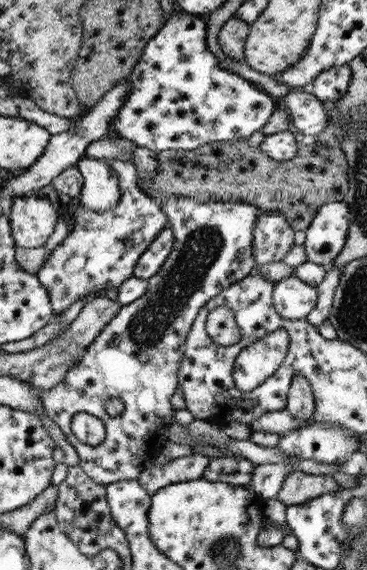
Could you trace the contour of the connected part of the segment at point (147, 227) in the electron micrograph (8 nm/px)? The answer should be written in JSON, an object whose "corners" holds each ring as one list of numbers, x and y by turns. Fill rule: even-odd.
{"corners":[[101,158,101,162,107,162,113,171,117,173,121,185,121,199,117,206,111,211,89,211,88,208,78,207,71,215,74,228,67,237,59,244,49,256,36,275,41,279,44,286,48,288,51,297,53,313,66,311,71,304,79,298,87,298,93,290,94,295,102,295,109,287,119,287,135,274,136,263,140,255,155,241,157,235,168,225,169,217,163,210,163,204,139,188,140,177,133,162,125,162,117,159]]}

